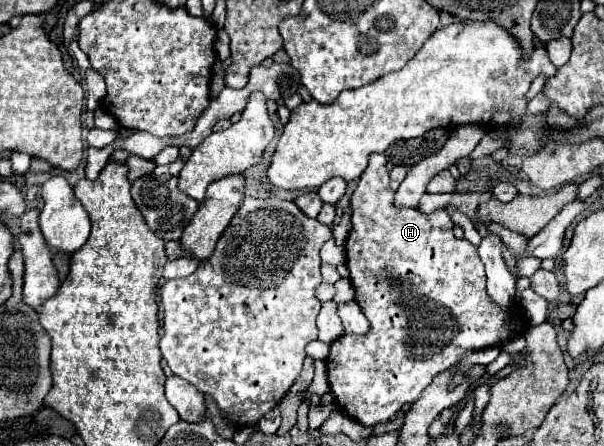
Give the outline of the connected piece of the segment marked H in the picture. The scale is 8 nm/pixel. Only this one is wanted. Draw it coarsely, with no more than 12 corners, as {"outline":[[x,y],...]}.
{"outline":[[352,193],[364,335],[330,345],[342,413],[390,421],[434,375],[524,335],[444,209]]}

